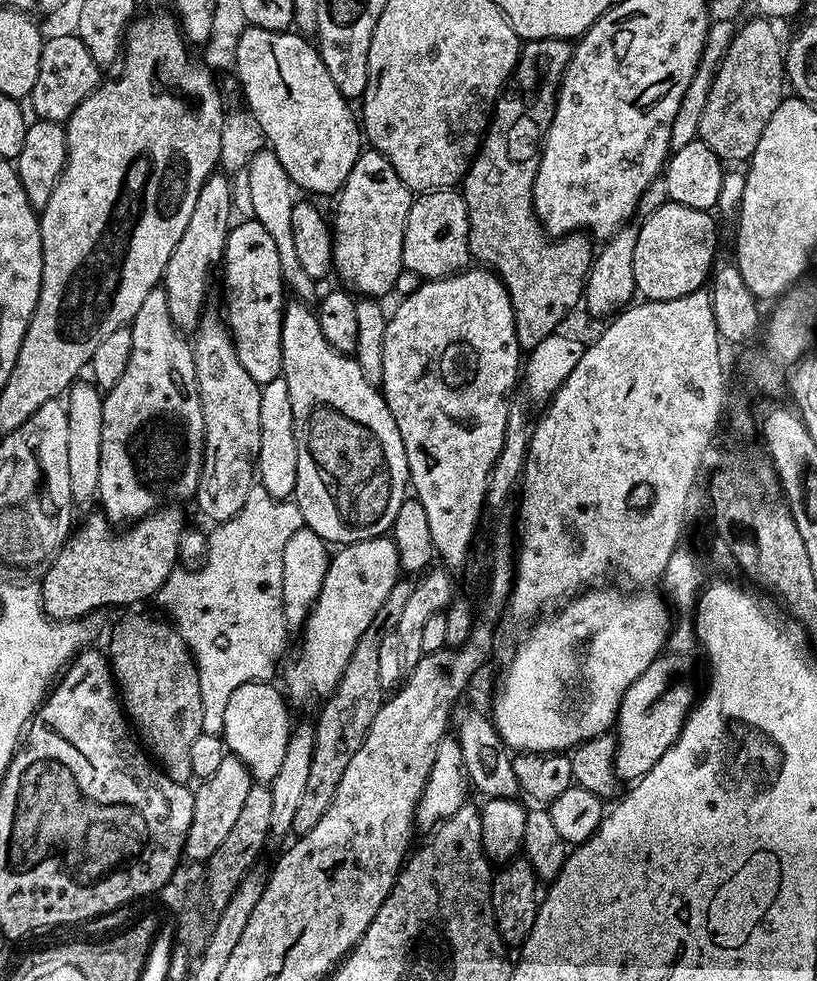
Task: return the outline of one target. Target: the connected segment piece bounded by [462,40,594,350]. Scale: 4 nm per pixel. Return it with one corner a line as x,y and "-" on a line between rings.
529,40
521,47
520,61
496,99
480,151
462,181
462,195
468,211
468,250
471,259
495,272
506,286
516,319
518,342
524,350
534,349
538,342
546,342
546,338
557,335
559,328
556,327
575,310
576,303
581,303
594,257
593,241
583,231
553,238
540,225
536,209
532,207
532,187
540,165
541,141
554,118
560,80
568,69
572,49
573,45
567,40

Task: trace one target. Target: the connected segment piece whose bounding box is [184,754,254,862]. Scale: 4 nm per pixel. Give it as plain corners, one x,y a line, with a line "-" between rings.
230,754
226,758
222,758
215,774
210,774
208,780
195,785
194,818
190,822
190,830
186,834
184,843
184,856
187,859
207,862
214,854
214,850
218,850
218,846
222,846
226,834
230,834
234,821
242,811
242,805
245,804
253,783
248,767
238,757

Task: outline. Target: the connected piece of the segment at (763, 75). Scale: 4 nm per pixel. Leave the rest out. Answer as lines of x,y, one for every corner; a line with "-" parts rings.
768,18
751,19
735,29
729,48
713,76
701,116
699,139
724,162
751,161
758,138
762,138
762,130
766,130
766,122
770,122
770,114
778,110
786,92
785,49
772,29
773,21

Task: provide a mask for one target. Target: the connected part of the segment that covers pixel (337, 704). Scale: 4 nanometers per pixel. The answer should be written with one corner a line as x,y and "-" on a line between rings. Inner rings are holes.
401,578
396,581
394,590
386,594
386,602
378,614
374,614
374,622
366,626
362,638
358,638
354,646
354,654
346,662
346,670
342,670
342,678
336,683
336,689
323,701
320,708
320,718
314,722
316,734
314,736
314,754
310,760
310,775
306,781
306,787
302,802
294,813
292,832
297,837
306,835
318,821
322,814
330,810
334,802
334,794
338,794
338,782
342,782
342,774
346,774
346,766
350,766
350,758
358,754
358,746
368,737
370,722
383,706
386,699
386,690
378,678
378,657
382,638
396,630
401,615
404,613
406,602
410,594
414,593
415,583
411,579
-
410,580
410,581
408,581

